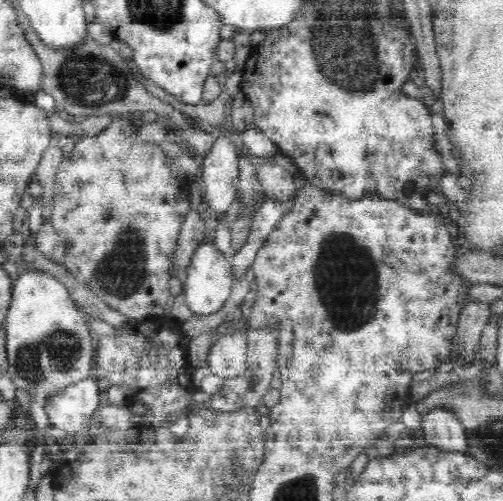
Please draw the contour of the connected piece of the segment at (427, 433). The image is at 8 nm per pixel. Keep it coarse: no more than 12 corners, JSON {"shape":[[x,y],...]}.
{"shape":[[450,410],[421,418],[428,445],[462,453],[466,427]]}

